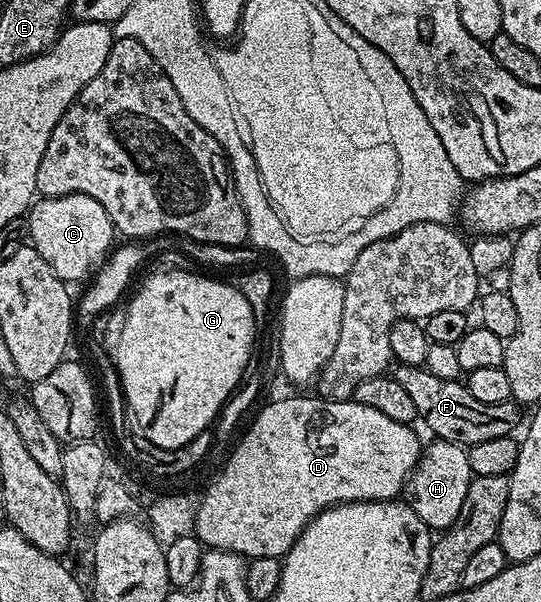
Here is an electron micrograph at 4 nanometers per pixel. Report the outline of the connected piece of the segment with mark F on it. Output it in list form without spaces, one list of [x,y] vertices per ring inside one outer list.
[[[397,364],[391,375],[415,401],[420,423],[425,423],[433,431],[432,435],[436,439],[455,442],[462,446],[487,442],[487,438],[510,435],[514,431],[512,428],[521,420],[522,409],[516,403],[495,402],[495,406],[490,406],[488,402],[479,402],[467,391],[460,379],[435,378],[435,374],[431,374],[423,366],[416,368]]]

